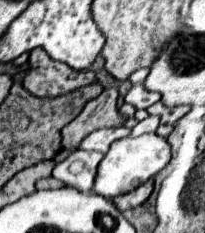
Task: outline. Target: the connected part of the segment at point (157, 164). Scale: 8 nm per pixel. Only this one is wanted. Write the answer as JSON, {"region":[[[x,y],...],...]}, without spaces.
{"region":[[[146,133],[140,137],[124,137],[114,141],[110,151],[104,155],[100,167],[98,167],[98,177],[94,183],[94,193],[104,195],[104,197],[116,197],[122,193],[128,193],[136,189],[138,185],[146,183],[150,177],[154,177],[158,171],[162,171],[172,157],[172,147],[168,139],[156,135],[156,133]]]}

